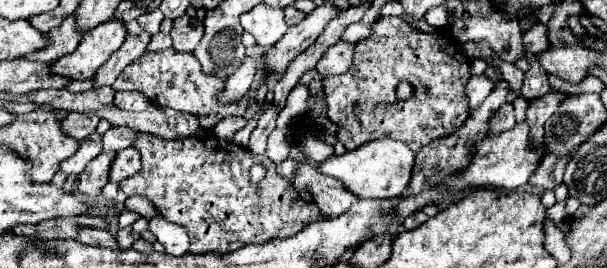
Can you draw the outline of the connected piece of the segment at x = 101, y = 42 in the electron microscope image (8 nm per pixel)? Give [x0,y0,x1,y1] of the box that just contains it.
[53,20,127,80]

